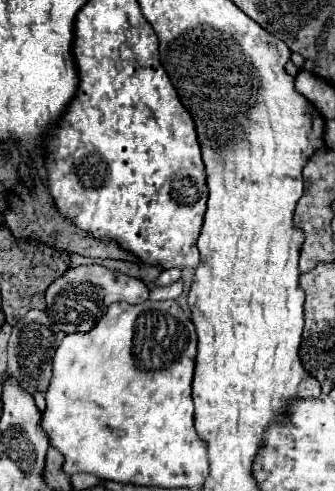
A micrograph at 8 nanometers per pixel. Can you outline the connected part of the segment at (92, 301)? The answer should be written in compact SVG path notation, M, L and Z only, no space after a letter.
M90 264L90 266L68 268L58 280L54 280L48 286L48 290L46 290L46 314L66 334L90 332L110 304L114 304L114 302L142 304L144 300L148 300L148 286L142 280L126 276L122 272L108 270L104 266Z

